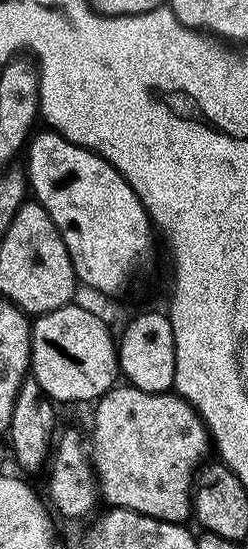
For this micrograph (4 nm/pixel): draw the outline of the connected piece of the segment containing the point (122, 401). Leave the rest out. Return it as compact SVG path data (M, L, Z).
M116 385L106 391L94 407L95 424L91 427L89 443L93 448L93 466L100 496L108 499L112 508L124 507L127 511L136 511L161 521L186 524L193 515L197 469L204 466L206 455L213 451L211 434L193 405L171 391L154 395L130 385Z

